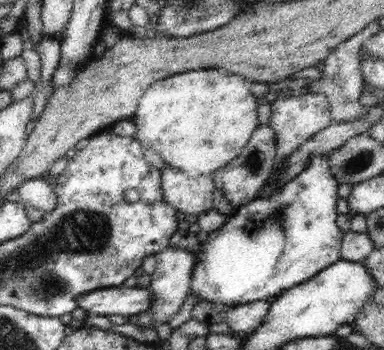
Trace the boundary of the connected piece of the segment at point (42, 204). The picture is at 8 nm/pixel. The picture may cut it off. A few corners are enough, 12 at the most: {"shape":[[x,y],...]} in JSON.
{"shape":[[40,177],[21,183],[16,190],[21,204],[48,213],[58,196]]}

